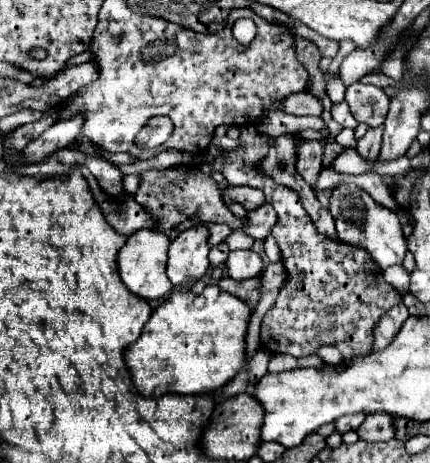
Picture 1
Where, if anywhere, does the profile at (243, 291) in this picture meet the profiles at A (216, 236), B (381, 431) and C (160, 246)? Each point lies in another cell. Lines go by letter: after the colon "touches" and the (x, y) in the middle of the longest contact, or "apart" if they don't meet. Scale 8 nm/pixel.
A: apart
B: apart
C: apart

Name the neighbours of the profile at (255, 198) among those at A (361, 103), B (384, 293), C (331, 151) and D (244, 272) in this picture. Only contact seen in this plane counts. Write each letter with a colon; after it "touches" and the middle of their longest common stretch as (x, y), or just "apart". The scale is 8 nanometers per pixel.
A: apart
B: touches (252, 187)
C: apart
D: apart

